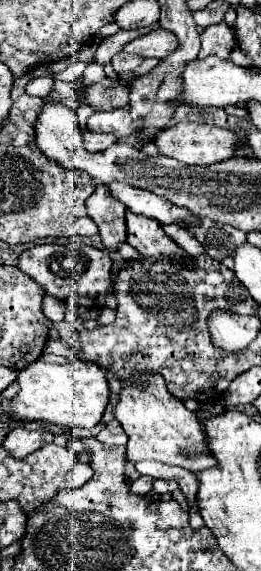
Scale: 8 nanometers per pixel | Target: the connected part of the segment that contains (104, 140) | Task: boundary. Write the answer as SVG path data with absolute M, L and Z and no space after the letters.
M82 128L82 140L84 140L84 148L88 152L102 152L110 144L116 142L116 138L110 134L96 134L96 132L90 132L86 128Z

